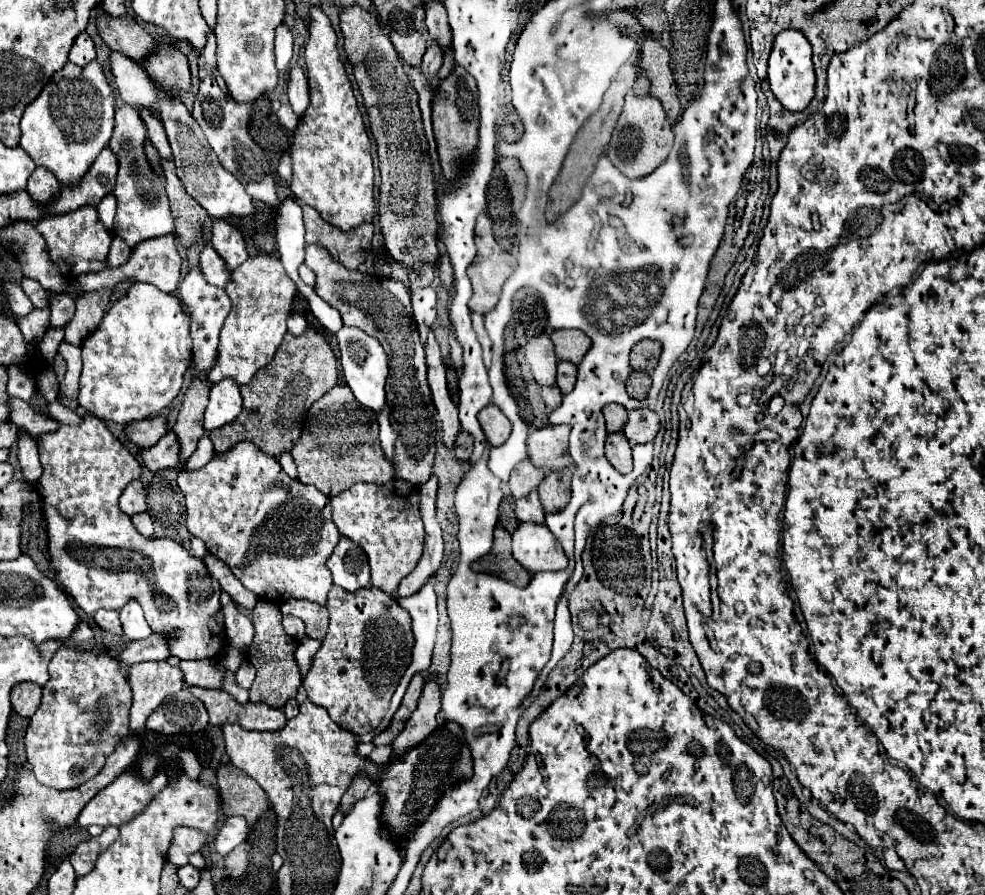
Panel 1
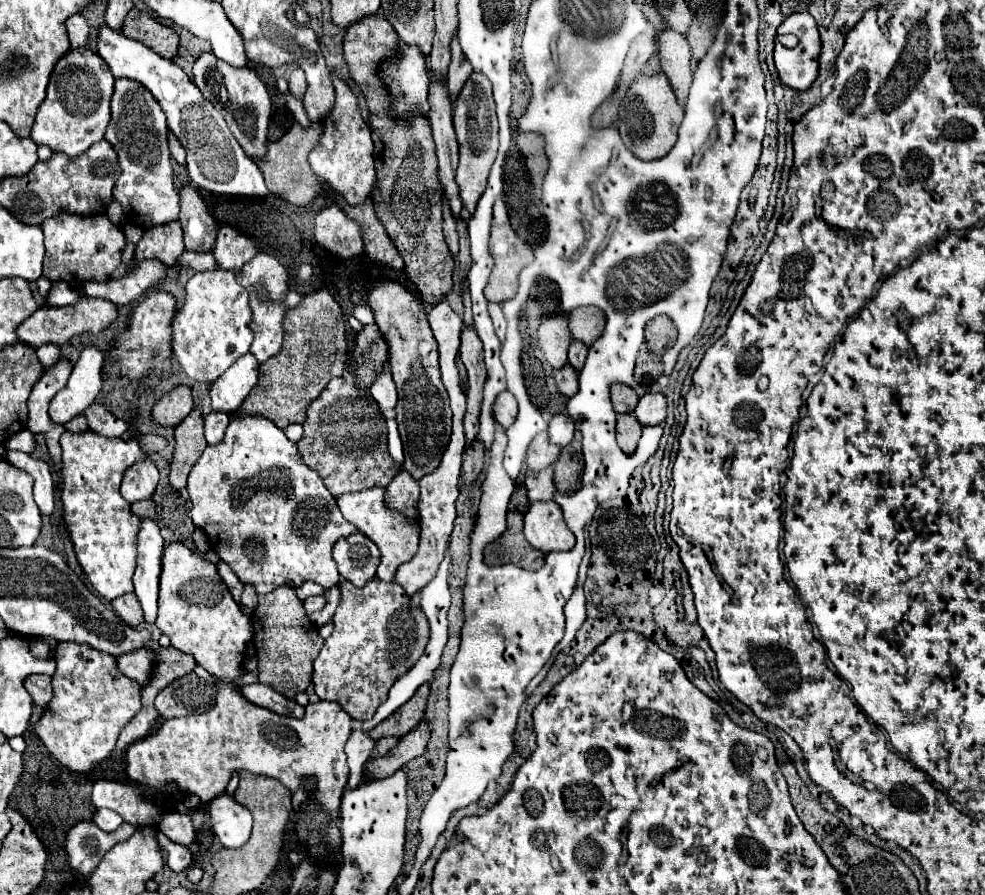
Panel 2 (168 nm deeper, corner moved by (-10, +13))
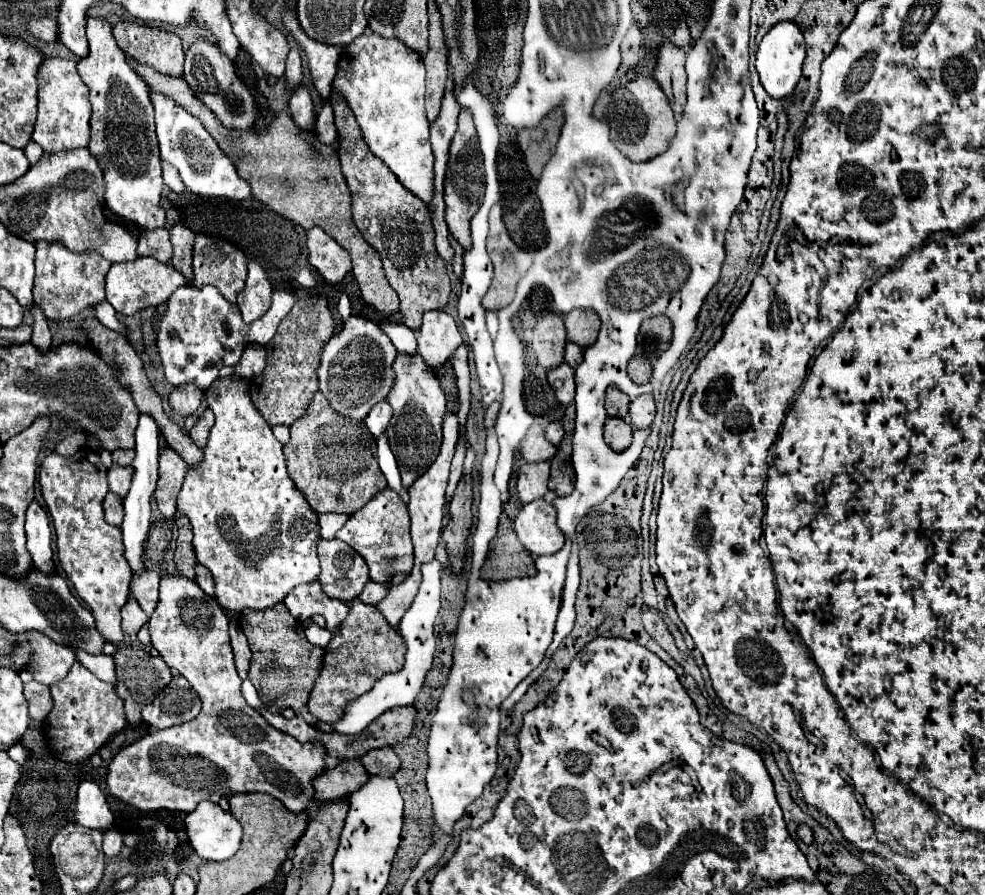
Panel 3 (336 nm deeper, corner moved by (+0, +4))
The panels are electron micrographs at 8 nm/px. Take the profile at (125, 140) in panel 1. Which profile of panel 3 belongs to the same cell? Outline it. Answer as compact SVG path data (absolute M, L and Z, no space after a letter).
M101 17L87 19L89 57L77 63L79 75L91 89L91 141L89 151L103 169L105 205L125 221L139 225L145 231L167 225L161 207L161 157L155 137L153 107L143 79L129 67L125 53L119 49L111 33L111 23Z

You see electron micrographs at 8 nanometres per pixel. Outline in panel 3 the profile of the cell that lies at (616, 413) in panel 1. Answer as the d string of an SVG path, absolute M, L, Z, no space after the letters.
M615 385L607 387L607 393L605 393L605 411L609 417L625 417L629 413L629 397L619 391Z

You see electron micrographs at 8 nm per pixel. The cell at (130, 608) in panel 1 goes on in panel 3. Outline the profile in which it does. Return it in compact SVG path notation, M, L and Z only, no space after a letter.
M139 415L139 425L135 431L135 461L133 461L133 485L129 489L129 495L123 501L125 507L125 519L121 523L121 531L123 531L123 545L125 545L125 559L133 571L133 577L139 577L141 573L147 571L145 561L143 561L143 553L145 553L145 537L147 537L147 529L149 529L149 517L151 517L151 493L155 491L155 483L157 483L157 461L159 461L159 427L157 423L149 417L149 415Z

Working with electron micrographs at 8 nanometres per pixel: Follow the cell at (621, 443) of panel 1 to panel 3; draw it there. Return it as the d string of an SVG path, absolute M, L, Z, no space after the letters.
M609 417L605 421L605 443L613 449L613 451L625 451L631 445L631 435L633 435L633 427L623 421L623 419L615 419Z

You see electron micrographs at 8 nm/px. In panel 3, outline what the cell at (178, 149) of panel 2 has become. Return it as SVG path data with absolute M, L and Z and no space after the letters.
M163 161L163 181L175 193L181 193L185 189L179 179L179 171L175 171L175 167L171 167L171 163L167 163L167 161Z

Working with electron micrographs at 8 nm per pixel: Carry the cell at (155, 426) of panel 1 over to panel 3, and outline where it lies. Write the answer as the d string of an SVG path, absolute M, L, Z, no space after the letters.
M191 385L175 387L169 395L169 405L179 415L191 415L199 409L203 395L205 395L203 391L199 391L197 387L191 387Z

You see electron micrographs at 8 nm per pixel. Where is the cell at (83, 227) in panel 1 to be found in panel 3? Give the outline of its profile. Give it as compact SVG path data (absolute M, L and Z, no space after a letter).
M37 241L37 257L35 257L35 285L33 297L35 303L43 309L47 319L65 321L71 315L77 315L85 307L101 303L105 299L105 275L111 263L99 255L97 251L75 253L63 247L63 243L47 243Z

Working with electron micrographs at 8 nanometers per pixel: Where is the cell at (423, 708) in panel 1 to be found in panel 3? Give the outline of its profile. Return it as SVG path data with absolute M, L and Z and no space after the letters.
M339 761L333 769L327 769L319 779L315 779L315 793L321 803L343 799L345 795L361 789L371 775L367 769L355 761Z

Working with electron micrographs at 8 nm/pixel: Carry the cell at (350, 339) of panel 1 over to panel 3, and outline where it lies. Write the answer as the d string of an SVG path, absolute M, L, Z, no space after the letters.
M379 401L379 403L369 411L369 415L365 417L365 425L367 425L369 431L377 437L377 435L381 435L381 433L387 429L391 415L393 415L393 413L391 413L391 405L389 405L387 401Z

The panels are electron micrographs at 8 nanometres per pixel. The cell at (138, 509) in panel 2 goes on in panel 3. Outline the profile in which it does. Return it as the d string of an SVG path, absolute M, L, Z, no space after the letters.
M109 493L105 497L103 507L105 507L105 519L107 519L107 523L119 527L121 521L123 521L123 505L121 505L121 499L115 497L113 493Z

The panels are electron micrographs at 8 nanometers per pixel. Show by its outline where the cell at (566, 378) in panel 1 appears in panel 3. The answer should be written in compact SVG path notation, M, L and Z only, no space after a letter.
M567 343L567 347L565 347L565 363L571 365L573 369L577 369L581 361L583 361L583 349L579 345L575 345L575 343Z

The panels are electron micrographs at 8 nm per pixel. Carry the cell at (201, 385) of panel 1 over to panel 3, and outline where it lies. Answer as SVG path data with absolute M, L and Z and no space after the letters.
M165 447L161 451L155 501L157 501L157 507L163 513L163 517L173 517L177 513L175 499L177 499L177 493L181 491L187 469L189 469L187 463L171 447Z

